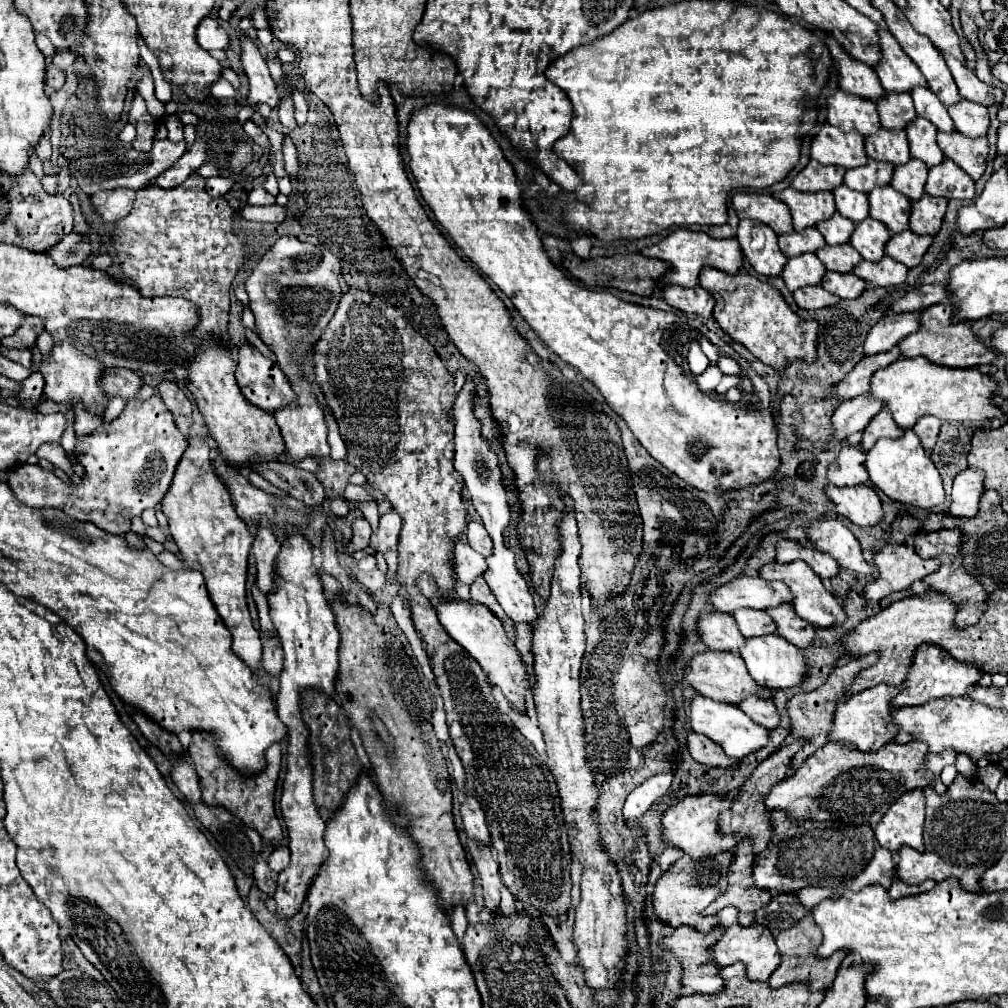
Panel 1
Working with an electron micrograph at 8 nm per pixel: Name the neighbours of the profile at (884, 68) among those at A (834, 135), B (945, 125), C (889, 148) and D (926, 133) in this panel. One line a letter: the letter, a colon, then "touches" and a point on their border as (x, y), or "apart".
A: apart
B: touches (917, 86)
C: apart
D: apart

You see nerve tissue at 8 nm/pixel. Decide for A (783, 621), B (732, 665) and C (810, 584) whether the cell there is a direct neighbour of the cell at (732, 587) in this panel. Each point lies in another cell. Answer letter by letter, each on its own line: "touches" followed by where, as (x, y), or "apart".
A: touches (778, 605)
B: apart
C: touches (781, 581)

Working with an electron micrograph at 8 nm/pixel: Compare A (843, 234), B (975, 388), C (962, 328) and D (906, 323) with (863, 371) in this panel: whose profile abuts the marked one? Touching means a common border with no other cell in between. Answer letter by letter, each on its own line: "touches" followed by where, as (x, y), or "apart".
A: apart
B: touches (880, 369)
C: touches (899, 350)
D: touches (881, 352)

